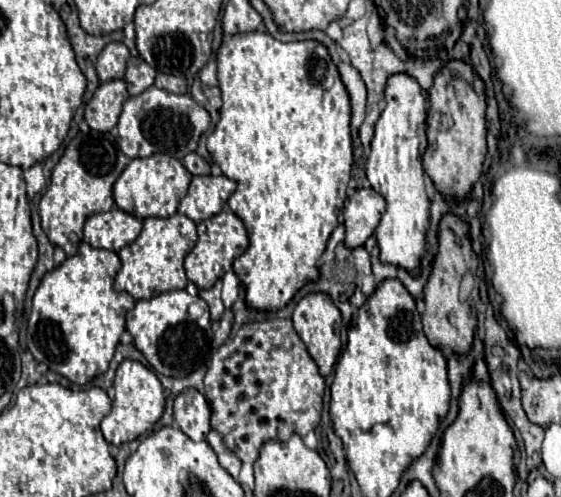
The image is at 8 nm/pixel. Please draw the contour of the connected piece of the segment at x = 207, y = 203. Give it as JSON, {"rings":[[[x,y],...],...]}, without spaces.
{"rings":[[[225,175],[193,177],[187,195],[179,203],[179,213],[187,215],[195,223],[201,223],[217,215],[217,211],[221,211],[221,207],[225,205],[225,201],[233,191],[235,181],[231,181]]]}

